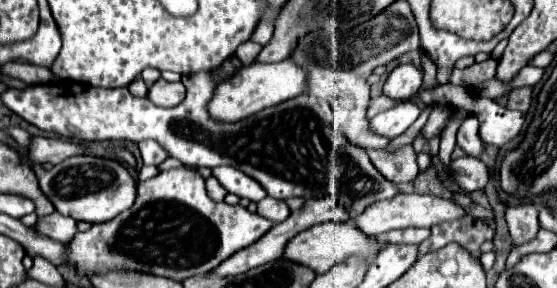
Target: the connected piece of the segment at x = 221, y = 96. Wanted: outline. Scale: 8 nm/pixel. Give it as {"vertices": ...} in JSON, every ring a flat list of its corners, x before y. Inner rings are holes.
{"vertices":[[290,58,276,64,254,62,250,66,242,66,240,72,236,72,236,76,230,76,224,84,218,84,208,110,218,120,242,120,268,106,276,106,284,100,304,94,304,80,308,80,308,72,304,72,304,68,300,68,298,64,292,64]]}

